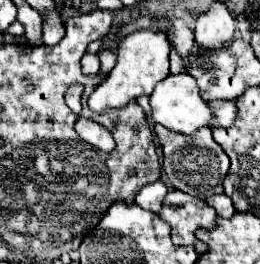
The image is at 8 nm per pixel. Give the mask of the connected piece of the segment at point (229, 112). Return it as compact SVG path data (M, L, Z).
M212 101L208 103L212 109L212 127L230 127L236 119L236 105L234 101Z

